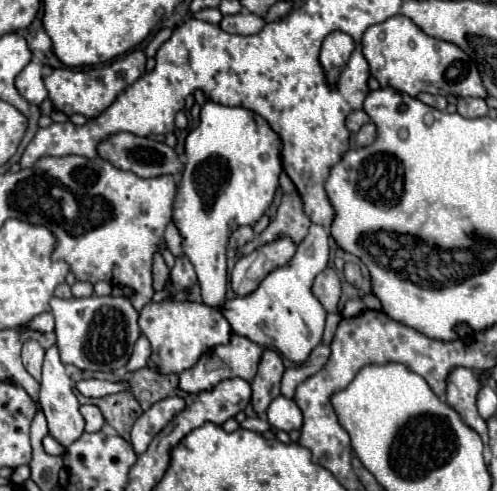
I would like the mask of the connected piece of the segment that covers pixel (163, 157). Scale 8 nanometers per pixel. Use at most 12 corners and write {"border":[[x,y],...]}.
{"border":[[133,133],[99,141],[97,155],[139,177],[183,167],[169,145]]}

